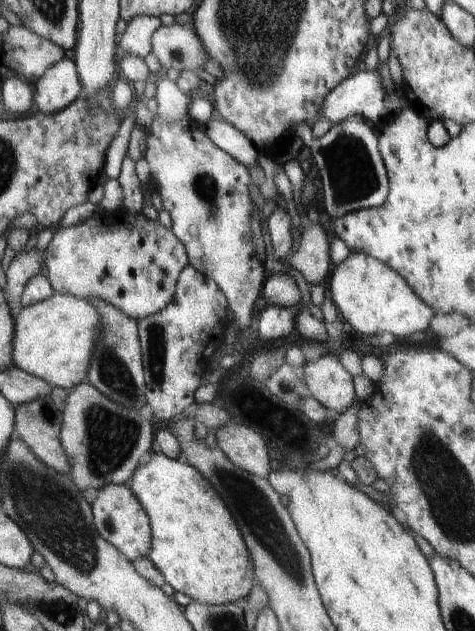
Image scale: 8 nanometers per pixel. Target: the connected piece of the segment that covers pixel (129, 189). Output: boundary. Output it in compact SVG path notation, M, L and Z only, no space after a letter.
M129 156L123 158L118 180L124 196L122 204L126 210L131 214L141 211L148 195L144 185L139 182L139 178L135 174L135 161L131 160Z

